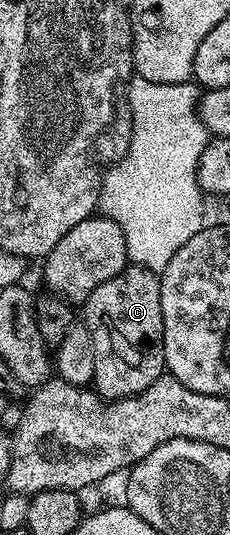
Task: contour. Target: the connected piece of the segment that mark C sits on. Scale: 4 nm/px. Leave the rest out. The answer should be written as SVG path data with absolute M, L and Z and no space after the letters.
M129 264L114 280L98 284L82 304L82 322L94 340L92 381L101 398L133 398L165 373L162 292L157 271Z

